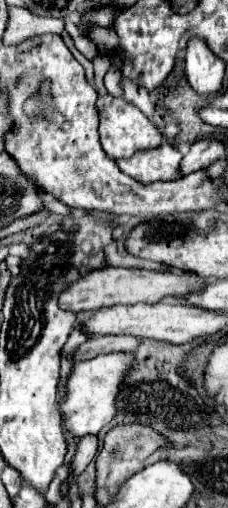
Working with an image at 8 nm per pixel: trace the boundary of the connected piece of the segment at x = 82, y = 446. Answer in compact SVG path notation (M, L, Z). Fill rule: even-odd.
M86 436L78 442L76 446L76 456L74 460L70 462L70 468L66 470L66 474L72 474L72 476L80 476L84 472L84 468L90 464L90 460L96 456L96 448L98 448L98 440L94 436Z

